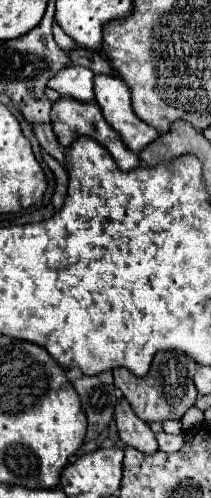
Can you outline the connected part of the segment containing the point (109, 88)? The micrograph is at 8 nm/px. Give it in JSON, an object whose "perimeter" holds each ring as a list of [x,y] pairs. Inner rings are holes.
{"perimeter":[[[97,74],[95,80],[95,102],[101,106],[109,126],[121,136],[123,144],[131,152],[143,150],[159,134],[153,126],[139,120],[131,108],[131,94],[127,84],[113,74]]]}

